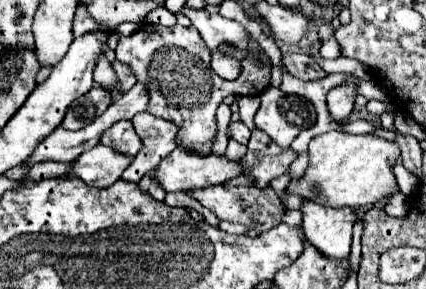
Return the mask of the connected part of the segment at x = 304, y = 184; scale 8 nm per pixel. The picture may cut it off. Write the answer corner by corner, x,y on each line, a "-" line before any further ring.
325,132
315,136
309,144
309,166
301,178
291,178
287,192
299,194
317,204
327,204
331,208
363,208
373,206
377,200
393,194
397,182
393,176
393,166
401,154
395,142
371,136
371,134
345,134
345,132

